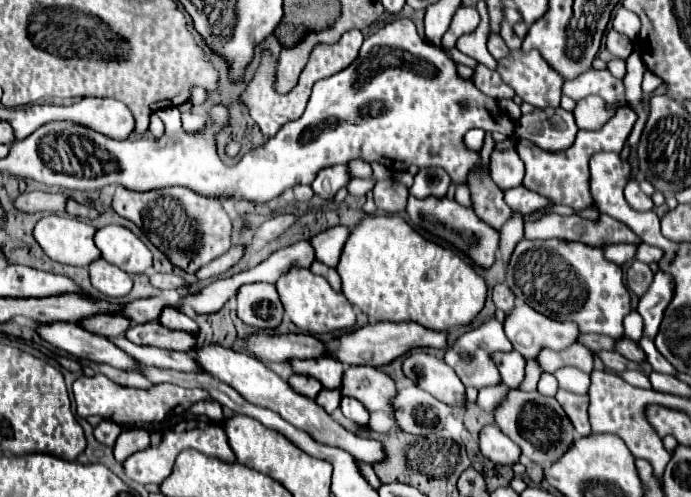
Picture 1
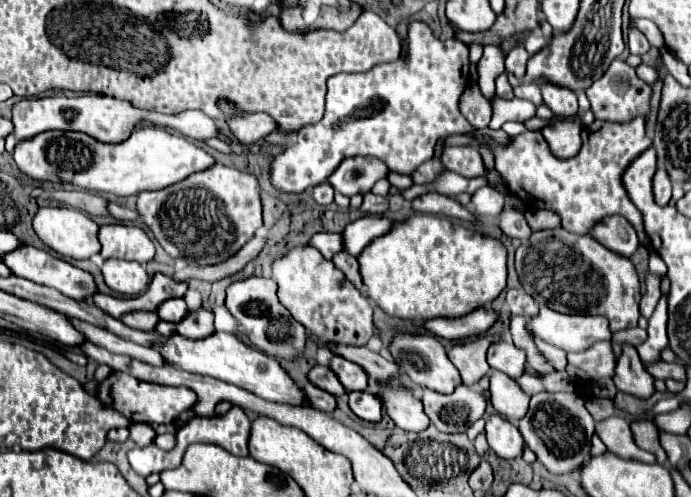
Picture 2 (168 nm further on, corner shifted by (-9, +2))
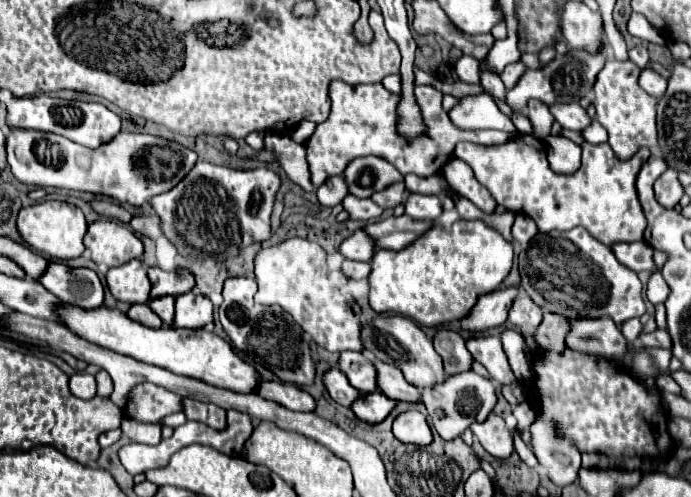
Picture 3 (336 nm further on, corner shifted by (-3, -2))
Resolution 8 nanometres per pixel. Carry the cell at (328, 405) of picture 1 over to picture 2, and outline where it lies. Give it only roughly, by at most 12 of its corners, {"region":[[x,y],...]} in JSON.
{"region":[[303,386],[303,394],[313,408],[327,414],[335,410],[337,398],[313,386]]}

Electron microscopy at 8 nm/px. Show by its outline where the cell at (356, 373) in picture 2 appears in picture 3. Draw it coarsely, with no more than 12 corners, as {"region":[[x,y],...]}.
{"region":[[341,352],[339,370],[361,394],[377,390],[373,364]]}

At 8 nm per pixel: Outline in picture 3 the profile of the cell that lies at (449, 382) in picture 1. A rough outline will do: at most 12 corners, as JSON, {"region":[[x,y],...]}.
{"region":[[409,318],[363,326],[365,352],[415,388],[445,382],[441,356]]}

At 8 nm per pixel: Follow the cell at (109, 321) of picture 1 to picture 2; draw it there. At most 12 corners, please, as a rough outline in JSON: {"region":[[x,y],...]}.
{"region":[[129,312],[121,318],[135,330],[153,332],[157,312]]}

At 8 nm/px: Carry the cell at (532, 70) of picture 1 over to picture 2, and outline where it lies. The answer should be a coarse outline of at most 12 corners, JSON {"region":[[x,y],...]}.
{"region":[[541,82],[543,100],[555,116],[577,114],[577,94]]}

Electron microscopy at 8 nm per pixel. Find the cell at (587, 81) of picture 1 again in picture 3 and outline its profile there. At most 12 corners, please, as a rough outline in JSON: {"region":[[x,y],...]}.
{"region":[[609,58],[595,120],[621,160],[657,148],[657,98],[639,66]]}

